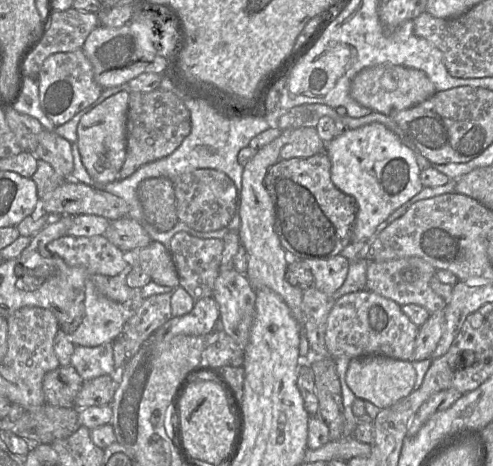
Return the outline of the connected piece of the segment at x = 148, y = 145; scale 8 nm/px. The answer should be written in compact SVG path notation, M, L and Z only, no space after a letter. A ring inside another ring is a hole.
M162 88L151 92L131 91L126 124L126 159L118 175L118 180L130 177L145 164L172 154L190 131L190 112L173 92Z

